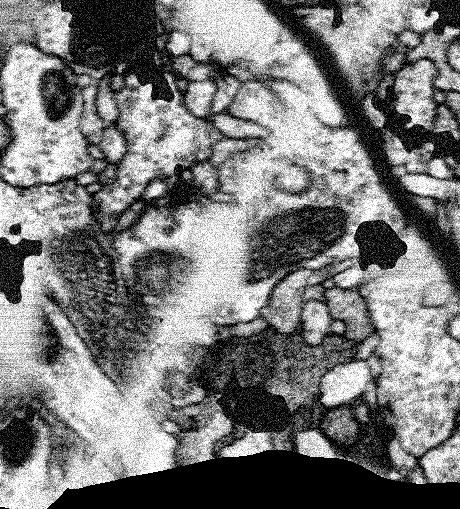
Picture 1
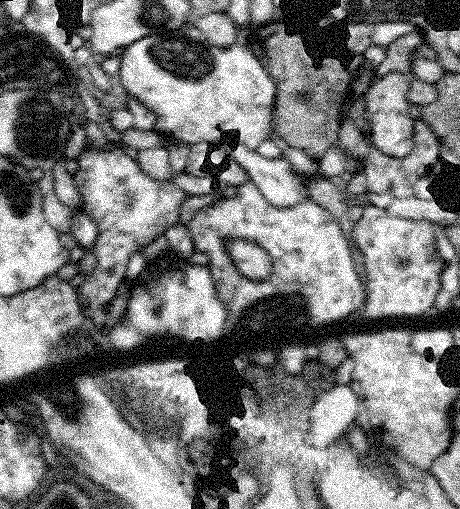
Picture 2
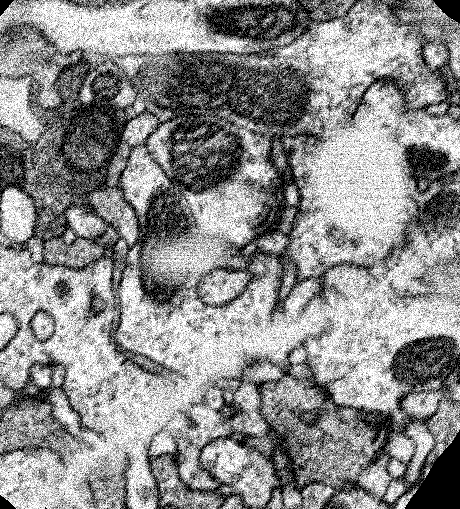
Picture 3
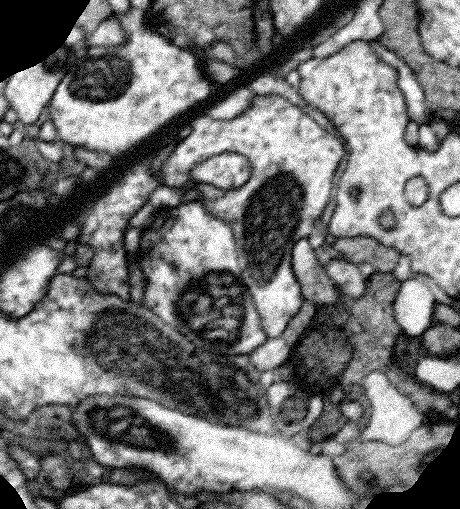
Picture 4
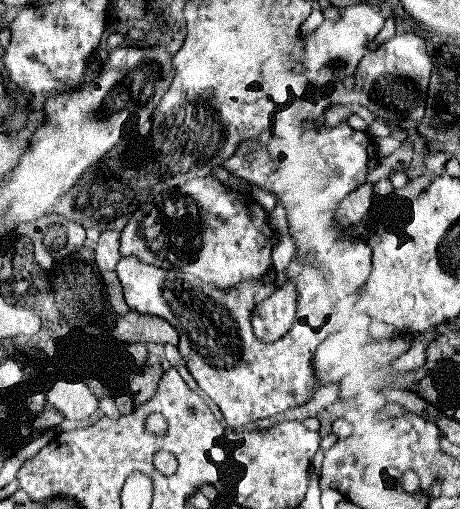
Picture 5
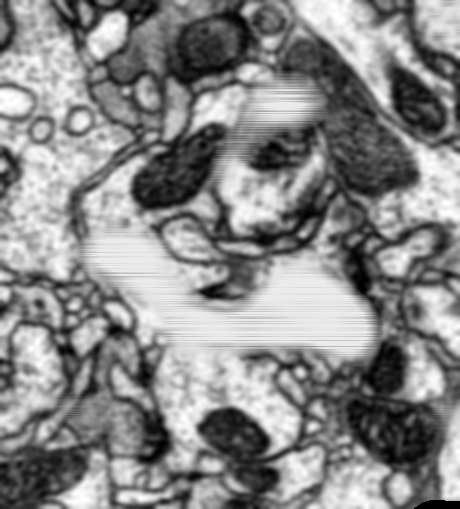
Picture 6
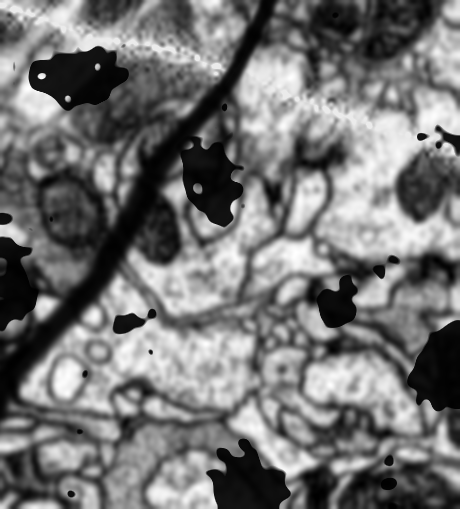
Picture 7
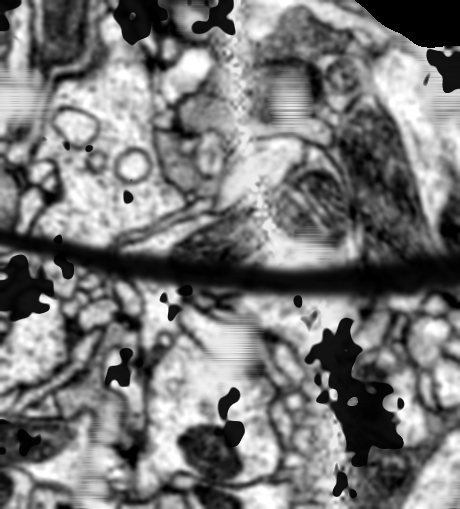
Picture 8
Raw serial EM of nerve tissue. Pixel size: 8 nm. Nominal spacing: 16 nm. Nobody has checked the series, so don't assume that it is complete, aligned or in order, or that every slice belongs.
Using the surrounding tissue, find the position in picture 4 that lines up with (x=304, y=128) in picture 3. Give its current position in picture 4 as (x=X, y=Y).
(x=103, y=299)

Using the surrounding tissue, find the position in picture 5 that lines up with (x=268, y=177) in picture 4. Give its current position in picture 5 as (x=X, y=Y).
(x=245, y=348)

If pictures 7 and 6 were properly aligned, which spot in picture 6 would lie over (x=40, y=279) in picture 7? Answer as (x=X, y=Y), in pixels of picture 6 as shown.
(x=144, y=16)

